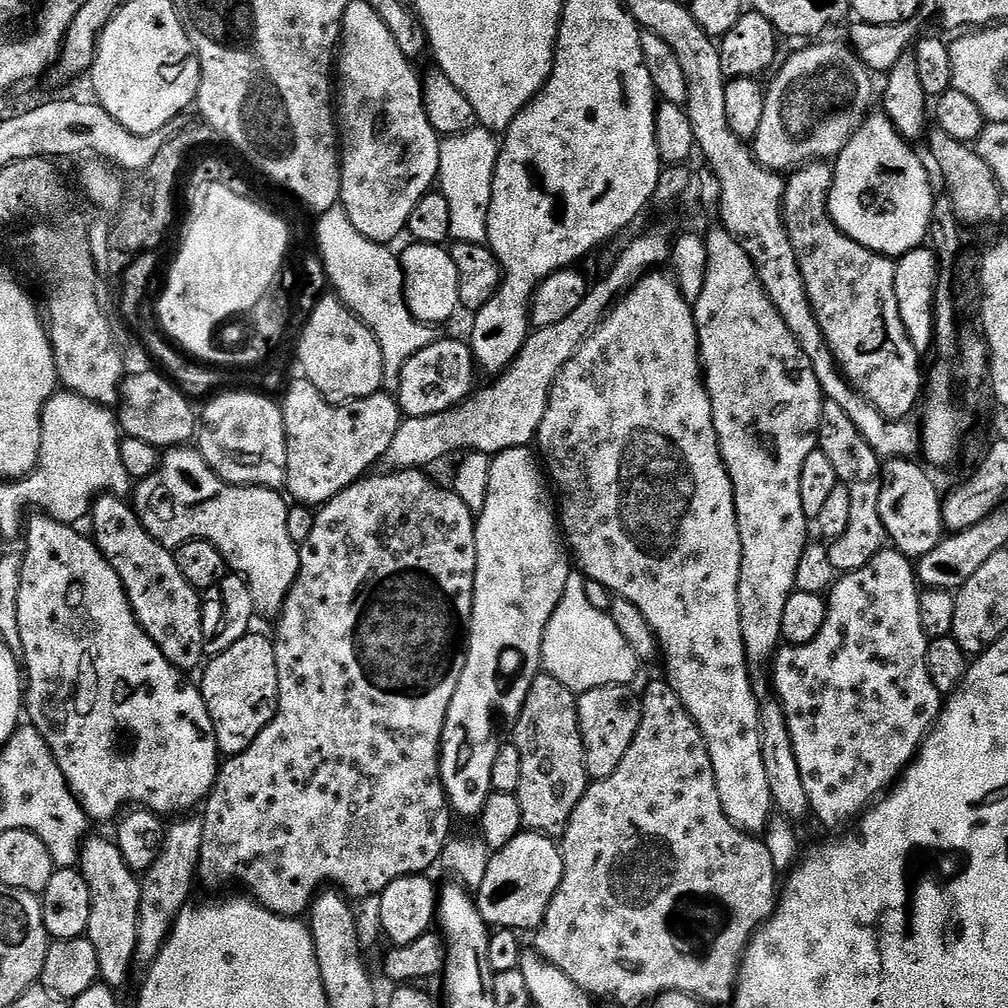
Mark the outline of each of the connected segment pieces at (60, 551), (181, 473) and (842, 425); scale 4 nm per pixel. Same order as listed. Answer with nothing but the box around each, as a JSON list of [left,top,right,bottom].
[[18,514,222,821],[134,446,300,617],[818,400,889,573]]

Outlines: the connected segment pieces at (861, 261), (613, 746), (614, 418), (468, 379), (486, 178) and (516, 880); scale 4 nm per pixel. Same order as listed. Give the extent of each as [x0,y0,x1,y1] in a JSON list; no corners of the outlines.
[[784,162,922,420],[578,684,642,781],[535,270,774,834],[398,338,478,417],[438,126,500,244],[474,830,564,930]]

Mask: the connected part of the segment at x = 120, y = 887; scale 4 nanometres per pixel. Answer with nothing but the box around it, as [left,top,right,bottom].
[78,834,141,990]

